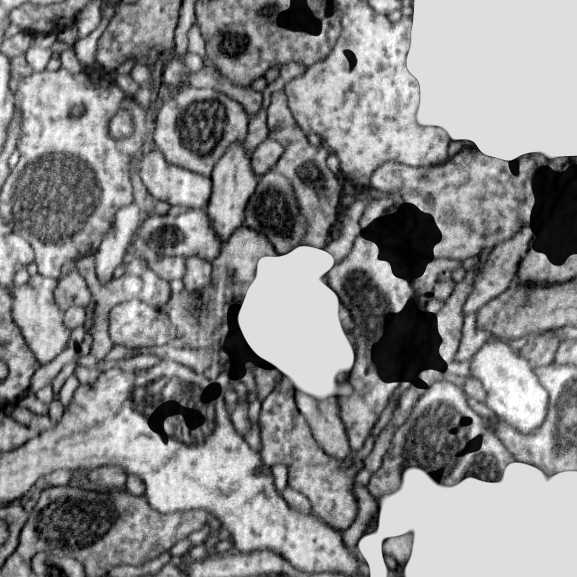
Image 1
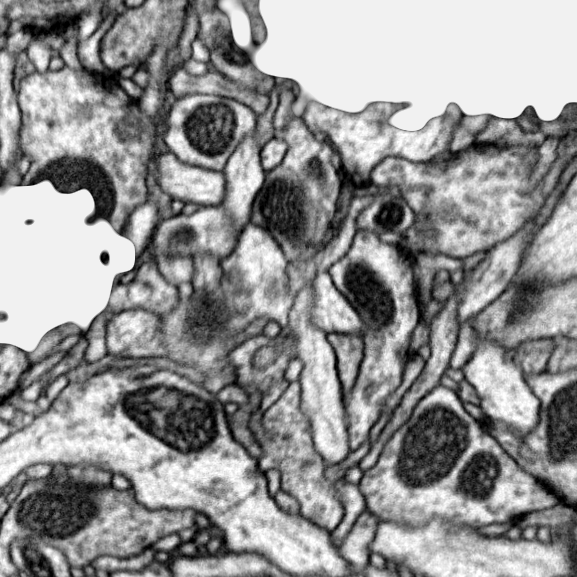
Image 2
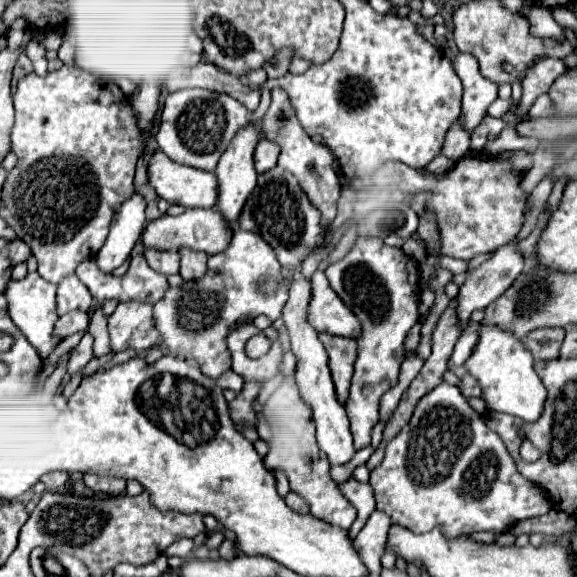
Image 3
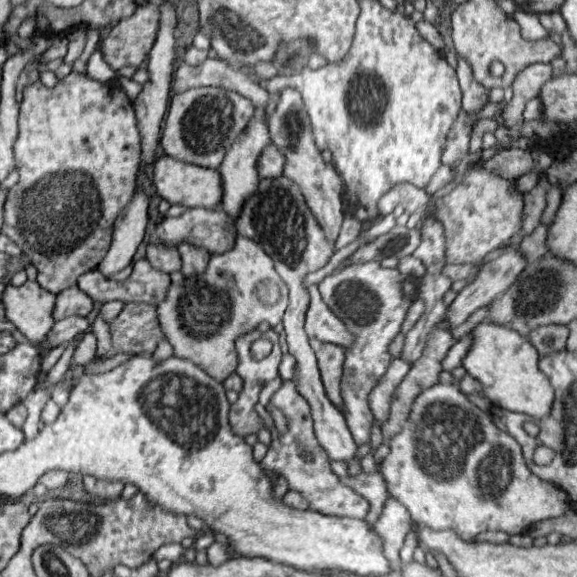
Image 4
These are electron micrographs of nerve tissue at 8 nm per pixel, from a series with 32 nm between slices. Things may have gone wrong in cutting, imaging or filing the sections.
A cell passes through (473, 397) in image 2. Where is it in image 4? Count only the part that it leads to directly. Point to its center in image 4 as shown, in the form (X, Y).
(470, 386)

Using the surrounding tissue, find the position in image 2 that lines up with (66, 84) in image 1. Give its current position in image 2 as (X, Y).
(69, 84)

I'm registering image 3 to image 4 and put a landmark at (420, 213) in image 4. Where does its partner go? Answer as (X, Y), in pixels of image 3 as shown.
(417, 193)

